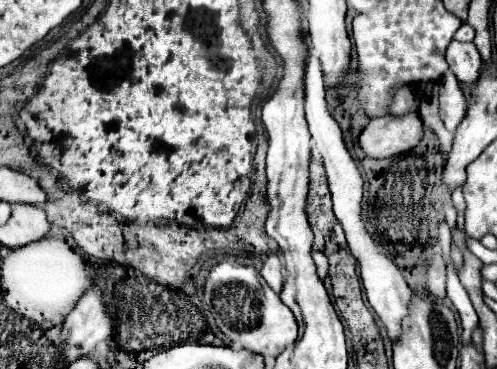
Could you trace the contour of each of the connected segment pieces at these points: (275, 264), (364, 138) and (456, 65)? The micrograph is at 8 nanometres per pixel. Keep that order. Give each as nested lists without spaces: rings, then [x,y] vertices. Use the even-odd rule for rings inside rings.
[[[269,254],[267,256],[267,260],[263,262],[261,274],[267,280],[267,284],[279,294],[281,286],[283,286],[283,274],[281,274],[281,260],[279,260],[277,254]]]
[[[419,114],[373,118],[359,134],[359,146],[369,158],[389,158],[415,148],[425,134]]]
[[[453,40],[447,48],[445,58],[461,88],[473,88],[477,84],[479,70],[481,70],[481,56],[473,42]]]

